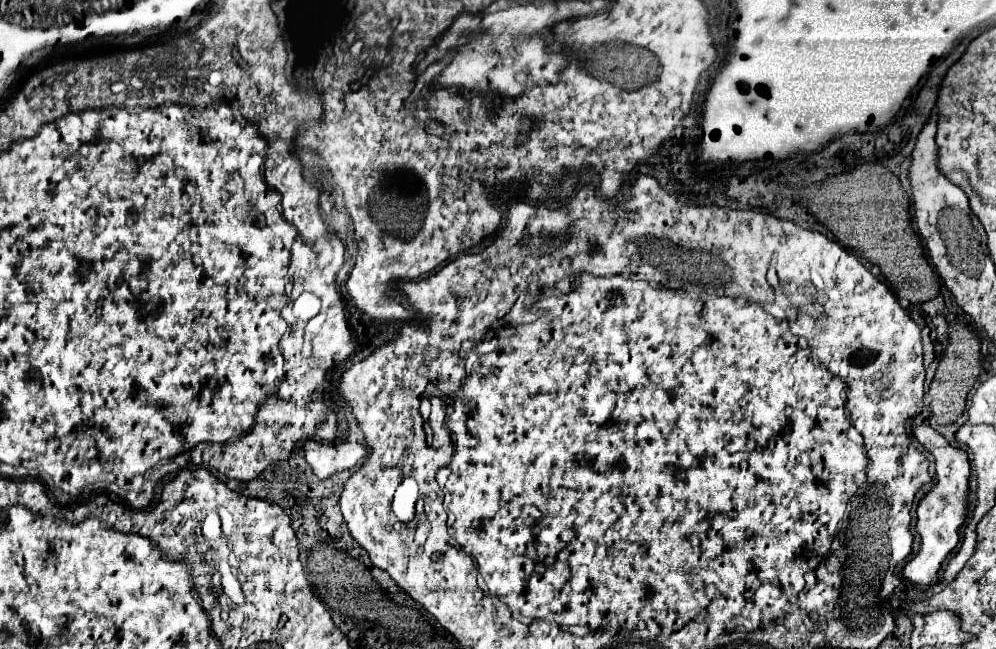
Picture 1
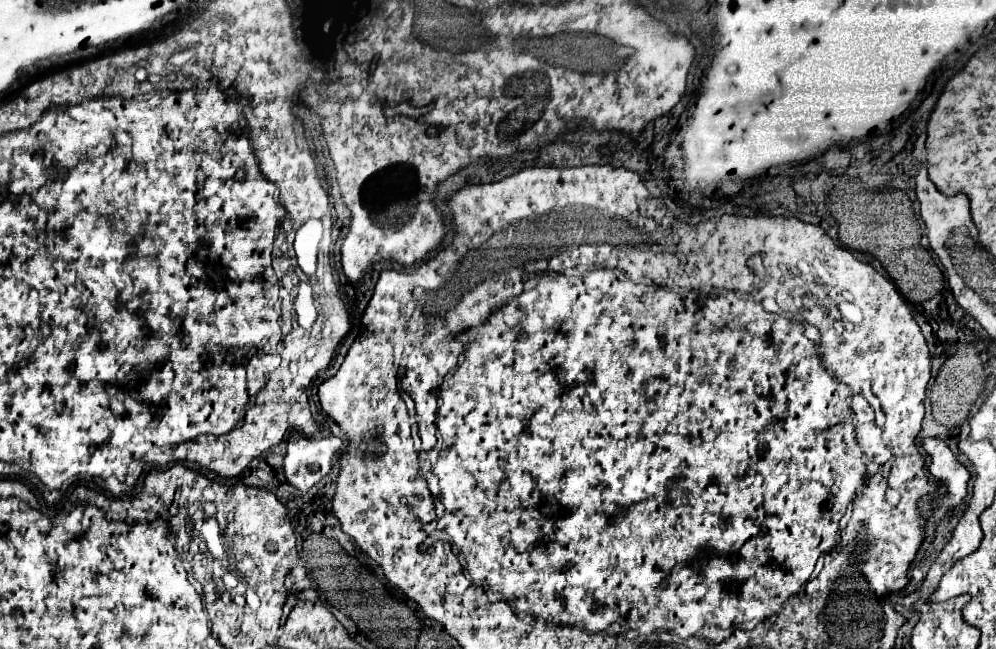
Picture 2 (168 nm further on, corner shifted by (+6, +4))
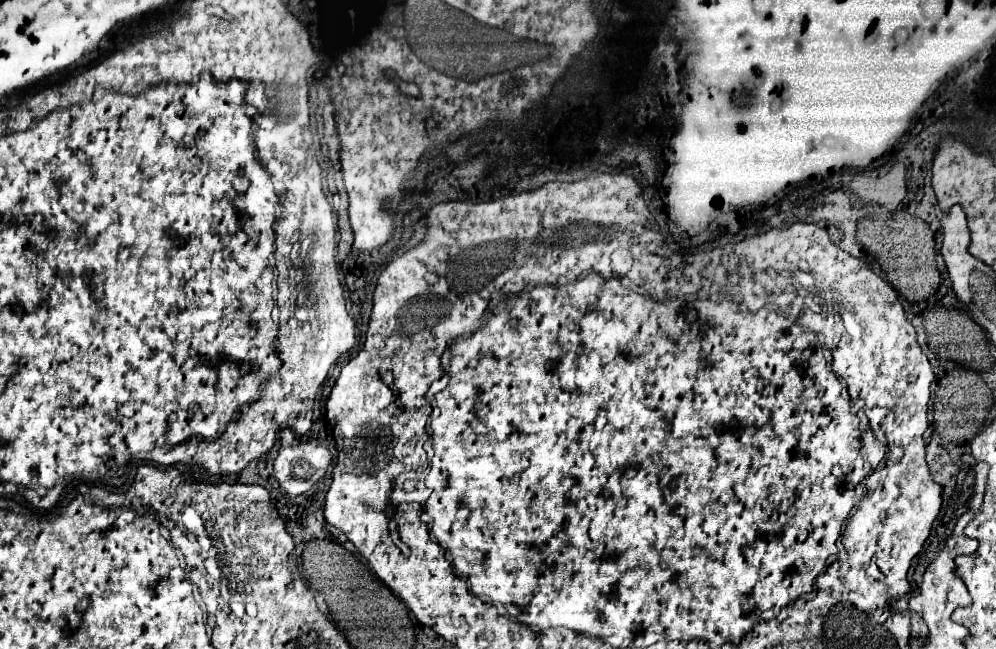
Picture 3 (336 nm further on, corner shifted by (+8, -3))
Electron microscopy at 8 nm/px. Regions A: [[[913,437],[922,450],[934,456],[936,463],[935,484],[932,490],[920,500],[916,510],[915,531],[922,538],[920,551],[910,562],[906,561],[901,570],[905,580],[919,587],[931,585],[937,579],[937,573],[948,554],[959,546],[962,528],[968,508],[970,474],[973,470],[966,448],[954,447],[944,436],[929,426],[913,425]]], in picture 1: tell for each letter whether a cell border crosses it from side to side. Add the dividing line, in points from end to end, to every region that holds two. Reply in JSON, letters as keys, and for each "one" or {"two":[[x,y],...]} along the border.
{"A":"one"}

